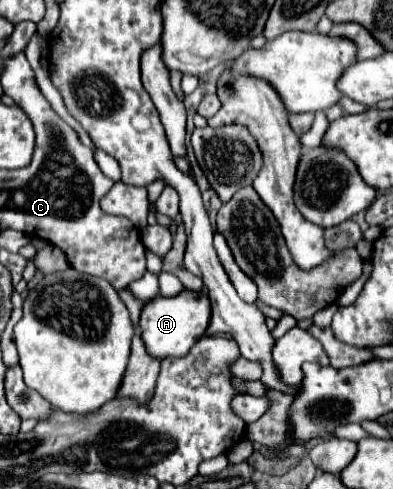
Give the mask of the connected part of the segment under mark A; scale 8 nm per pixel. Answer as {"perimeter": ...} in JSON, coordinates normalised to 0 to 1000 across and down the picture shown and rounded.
{"perimeter":[[[461,593],[450,605],[435,609],[394,609],[379,618],[359,638],[359,687],[374,708],[374,720],[394,732],[425,732],[425,728],[471,728],[486,708],[517,691],[517,679],[527,675],[527,663],[537,654],[537,618],[522,597],[486,597]]]}

